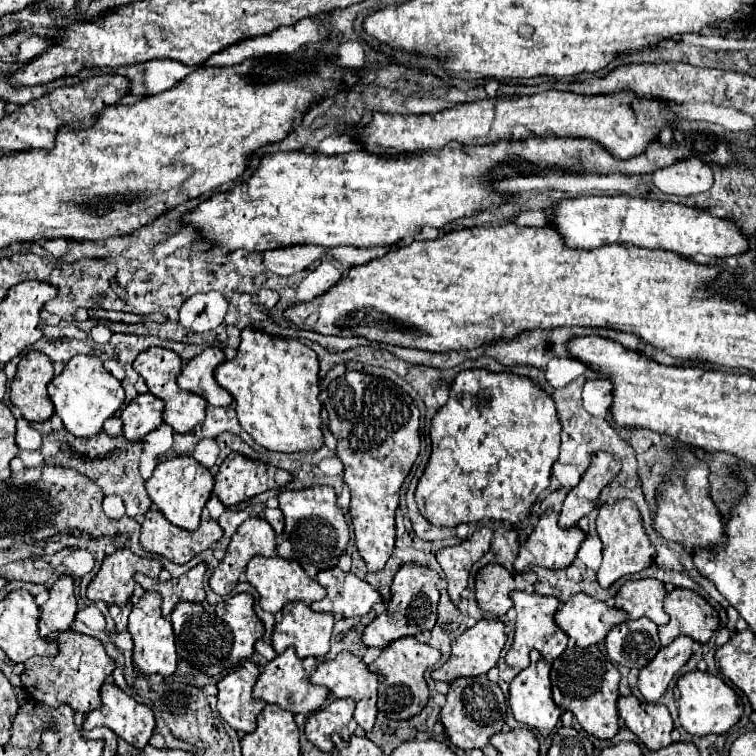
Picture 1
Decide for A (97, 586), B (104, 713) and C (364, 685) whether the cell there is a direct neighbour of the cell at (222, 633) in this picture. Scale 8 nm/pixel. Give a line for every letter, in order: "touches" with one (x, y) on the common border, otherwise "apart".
A: apart
B: apart
C: apart

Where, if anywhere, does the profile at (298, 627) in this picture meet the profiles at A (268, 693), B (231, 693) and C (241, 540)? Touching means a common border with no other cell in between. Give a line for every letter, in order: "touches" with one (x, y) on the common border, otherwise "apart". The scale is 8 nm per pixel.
A: touches (294, 651)
B: apart
C: apart

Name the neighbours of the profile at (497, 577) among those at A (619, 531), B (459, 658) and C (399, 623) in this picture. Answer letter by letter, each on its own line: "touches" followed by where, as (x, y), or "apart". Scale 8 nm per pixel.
A: apart
B: touches (495, 616)
C: apart

